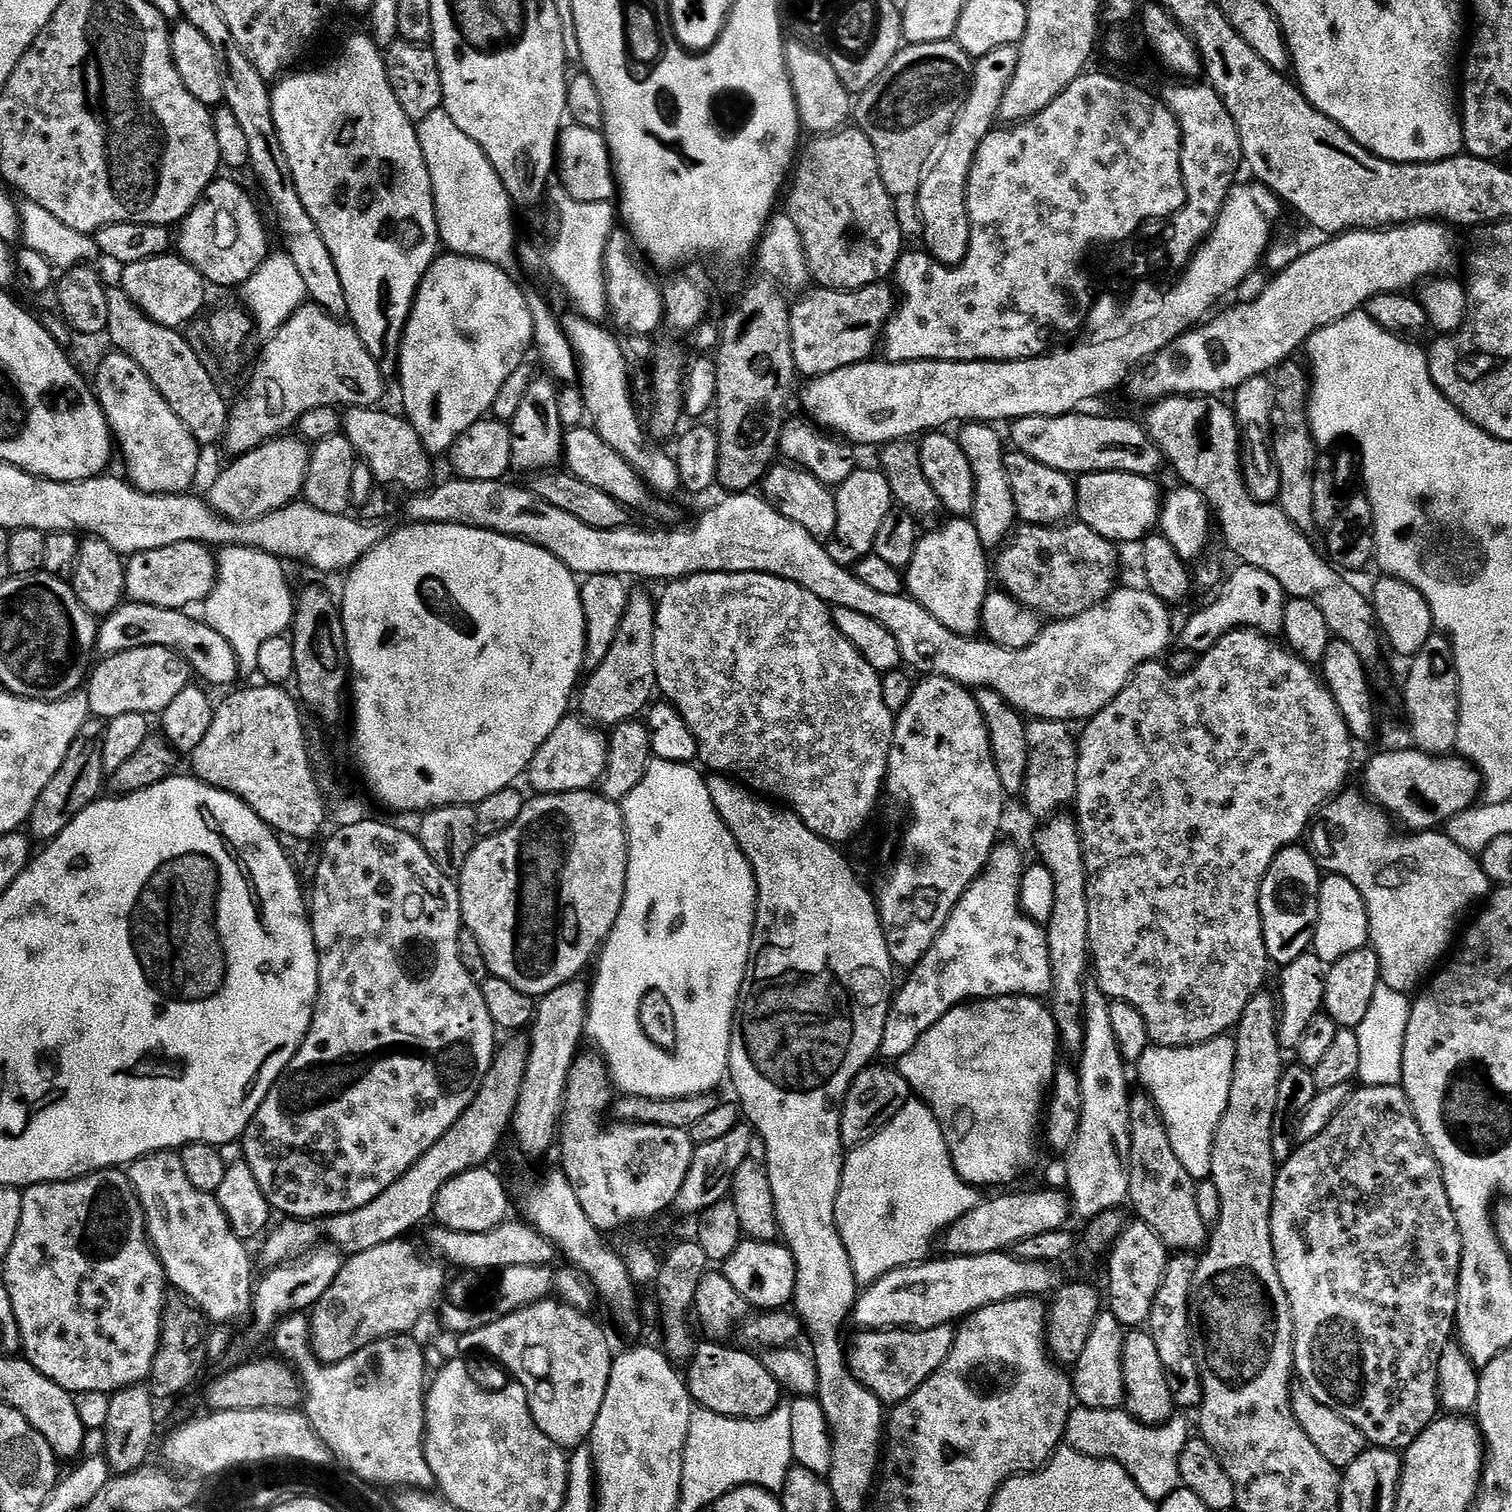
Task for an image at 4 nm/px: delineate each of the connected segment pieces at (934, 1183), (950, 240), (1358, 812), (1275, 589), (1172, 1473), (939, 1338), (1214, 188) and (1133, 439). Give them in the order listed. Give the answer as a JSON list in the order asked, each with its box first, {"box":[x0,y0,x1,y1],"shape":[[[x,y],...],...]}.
[{"box":[836,1099,978,1270],"shape":[[[909,1099],[908,1105],[888,1123],[885,1128],[879,1132],[872,1140],[867,1140],[865,1144],[859,1148],[851,1149],[847,1153],[844,1162],[844,1173],[842,1174],[842,1182],[840,1183],[840,1193],[838,1194],[838,1202],[836,1203],[836,1225],[840,1231],[841,1238],[844,1239],[846,1250],[850,1254],[853,1265],[860,1264],[881,1264],[881,1269],[891,1270],[897,1266],[907,1266],[909,1264],[922,1264],[929,1259],[928,1251],[932,1248],[932,1243],[936,1240],[936,1235],[947,1233],[953,1224],[958,1223],[968,1212],[972,1212],[978,1203],[977,1189],[971,1184],[966,1183],[963,1178],[954,1170],[954,1162],[950,1150],[946,1146],[946,1138],[942,1134],[942,1126],[938,1122],[938,1118],[934,1118],[934,1114],[929,1110],[928,1105],[919,1099]]]},{"box":[919,44,1019,266],"shape":[[[1007,44],[998,46],[998,50],[990,50],[990,54],[975,61],[968,97],[964,99],[952,129],[930,154],[927,171],[920,184],[919,217],[923,223],[923,247],[940,264],[959,266],[968,253],[968,175],[978,154],[978,146],[982,146],[997,123],[1002,94],[1006,94],[1006,86],[1010,86],[1010,78],[1014,78],[1014,70],[1018,70],[1019,53],[1017,45]]]},{"box":[1310,790,1494,994],"shape":[[[1345,790],[1320,809],[1310,828],[1310,851],[1321,873],[1341,876],[1358,886],[1358,894],[1362,894],[1366,906],[1368,939],[1378,965],[1379,979],[1390,986],[1390,990],[1408,994],[1411,988],[1419,989],[1425,983],[1429,973],[1445,959],[1444,951],[1451,944],[1453,947],[1460,915],[1467,908],[1475,909],[1493,891],[1494,885],[1483,872],[1479,859],[1458,847],[1443,831],[1395,836],[1393,821],[1384,809],[1373,804],[1367,795],[1357,792]]]},{"box":[1178,564,1286,654],"shape":[[[1240,564],[1236,569],[1227,573],[1226,579],[1220,584],[1218,591],[1215,593],[1216,601],[1208,604],[1205,608],[1200,608],[1188,621],[1184,624],[1184,629],[1179,629],[1178,644],[1185,648],[1188,652],[1196,652],[1195,654],[1203,654],[1209,652],[1216,644],[1217,640],[1223,638],[1228,632],[1237,630],[1251,630],[1261,632],[1264,636],[1273,638],[1279,637],[1284,631],[1284,606],[1286,603],[1286,593],[1282,590],[1282,586],[1278,586],[1278,582],[1270,574],[1266,574],[1266,570],[1258,570],[1252,568],[1249,564]]]},{"box":[1067,1407,1190,1502],"shape":[[[1077,1407],[1068,1421],[1067,1443],[1084,1456],[1113,1460],[1115,1464],[1122,1465],[1132,1476],[1132,1483],[1137,1484],[1146,1498],[1163,1502],[1182,1484],[1179,1460],[1190,1439],[1188,1424],[1172,1418],[1161,1426],[1153,1426],[1136,1419],[1131,1411],[1124,1411],[1120,1408]]]},{"box":[849,1325,955,1406],"shape":[[[951,1325],[928,1329],[889,1329],[866,1330],[859,1333],[853,1348],[850,1348],[849,1368],[869,1391],[886,1406],[895,1406],[905,1402],[944,1364],[953,1348],[955,1329]]]},{"box":[1162,84,1243,272],"shape":[[[1181,84],[1184,84],[1180,88],[1182,96],[1165,99],[1165,108],[1179,122],[1180,169],[1187,196],[1183,206],[1171,217],[1162,232],[1166,258],[1176,272],[1187,267],[1193,253],[1212,232],[1229,190],[1235,185],[1233,177],[1243,163],[1237,127],[1217,92],[1206,84]]]},{"box":[1010,415,1162,478],"shape":[[[1080,415],[1013,420],[1010,424],[1011,447],[1042,462],[1042,466],[1069,474],[1122,471],[1151,478],[1156,476],[1155,472],[1162,465],[1162,453],[1139,423],[1136,425],[1132,420],[1119,420],[1116,416]]]}]

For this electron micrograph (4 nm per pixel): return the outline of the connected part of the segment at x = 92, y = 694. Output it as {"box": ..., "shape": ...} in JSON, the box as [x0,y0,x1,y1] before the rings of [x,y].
{"box":[86,647,192,722],"shape":[[[142,647],[113,653],[104,660],[97,669],[93,669],[86,695],[89,713],[106,722],[124,714],[140,713],[147,718],[153,714],[161,715],[192,682],[188,661],[166,647]]]}

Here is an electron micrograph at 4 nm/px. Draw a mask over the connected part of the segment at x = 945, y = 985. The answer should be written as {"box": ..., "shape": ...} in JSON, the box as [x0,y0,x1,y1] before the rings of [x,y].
{"box":[879,842,1052,1062],"shape":[[[1011,842],[997,843],[996,847],[992,849],[988,864],[984,867],[978,879],[973,882],[961,900],[955,906],[949,921],[946,922],[945,928],[941,930],[940,936],[933,944],[931,950],[927,953],[924,960],[915,967],[911,973],[912,978],[905,982],[904,989],[895,993],[892,1001],[892,1008],[888,1012],[888,1021],[886,1022],[886,1030],[882,1038],[882,1046],[880,1047],[879,1055],[885,1056],[885,1061],[899,1062],[906,1054],[910,1054],[914,1050],[914,1046],[920,1042],[922,1034],[926,1034],[926,1030],[930,1030],[930,1026],[934,1026],[934,1022],[938,1022],[943,1016],[947,1014],[957,1004],[967,1004],[974,1000],[993,1000],[999,996],[1034,996],[1037,998],[1044,998],[1052,991],[1052,978],[1051,978],[1051,958],[1050,950],[1048,949],[1047,936],[1048,933],[1039,923],[1031,920],[1030,917],[1024,913],[1023,906],[1020,904],[1020,882],[1021,876],[1026,871],[1026,860],[1019,853],[1019,850]]]}

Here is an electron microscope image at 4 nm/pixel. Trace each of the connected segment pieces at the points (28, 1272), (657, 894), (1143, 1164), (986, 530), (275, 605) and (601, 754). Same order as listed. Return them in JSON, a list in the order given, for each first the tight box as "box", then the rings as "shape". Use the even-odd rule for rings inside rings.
[{"box":[2,1170,166,1394],"shape":[[[112,1170],[107,1174],[93,1174],[86,1176],[82,1180],[70,1180],[67,1184],[33,1184],[31,1188],[23,1189],[22,1192],[22,1222],[18,1226],[18,1234],[14,1238],[14,1246],[10,1250],[10,1254],[2,1261],[2,1279],[6,1282],[6,1290],[10,1290],[10,1302],[14,1306],[14,1314],[16,1315],[16,1321],[20,1327],[20,1338],[22,1341],[22,1352],[26,1357],[29,1364],[33,1364],[43,1376],[54,1381],[58,1386],[62,1386],[67,1392],[73,1394],[81,1394],[85,1392],[103,1392],[107,1394],[113,1394],[122,1391],[124,1388],[134,1387],[136,1385],[143,1385],[145,1381],[151,1377],[152,1367],[154,1366],[155,1358],[159,1354],[160,1346],[160,1330],[163,1326],[163,1314],[165,1308],[165,1297],[166,1297],[166,1277],[164,1275],[164,1267],[160,1265],[160,1257],[152,1248],[148,1245],[149,1237],[145,1235],[143,1231],[136,1232],[133,1236],[124,1236],[128,1232],[128,1228],[132,1228],[138,1224],[138,1226],[144,1224],[144,1209],[137,1203],[136,1193],[133,1185],[130,1183],[127,1175],[120,1170]]]},{"box":[586,759,758,1100],"shape":[[[653,759],[642,782],[634,786],[632,793],[622,802],[624,825],[628,831],[628,886],[624,891],[624,905],[620,917],[616,919],[612,933],[608,935],[606,947],[599,957],[600,969],[596,972],[596,981],[590,984],[586,1036],[589,1041],[593,1040],[596,1043],[595,1051],[607,1064],[608,1075],[612,1077],[613,1085],[625,1096],[678,1100],[716,1092],[715,1088],[723,1082],[724,1075],[728,1072],[728,1059],[732,1056],[732,1023],[735,1020],[737,1023],[738,1020],[738,1005],[746,988],[746,977],[749,975],[750,961],[754,956],[752,935],[755,934],[756,928],[758,932],[756,876],[752,873],[752,864],[744,857],[734,834],[730,834],[726,822],[718,814],[710,798],[707,779],[703,775],[700,777],[694,769],[695,767],[687,764],[675,764],[672,760]],[[608,1000],[620,1004],[620,1008],[608,1009]]]},{"box":[1127,1094,1210,1253],"shape":[[[1148,1094],[1141,1095],[1133,1095],[1130,1099],[1132,1117],[1130,1118],[1130,1158],[1128,1159],[1130,1186],[1128,1187],[1127,1203],[1132,1204],[1133,1210],[1140,1215],[1137,1217],[1142,1223],[1150,1226],[1150,1230],[1154,1230],[1154,1234],[1158,1234],[1158,1238],[1162,1238],[1164,1245],[1173,1253],[1199,1253],[1207,1245],[1210,1224],[1209,1221],[1202,1218],[1199,1210],[1198,1194],[1196,1193],[1198,1182],[1186,1172],[1186,1168],[1174,1154],[1167,1128],[1155,1103]]]},{"box":[958,423,1016,549],"shape":[[[967,423],[961,427],[958,441],[970,464],[975,480],[975,492],[970,519],[978,531],[979,540],[985,549],[997,549],[1007,539],[1016,524],[1016,507],[1013,504],[1013,492],[1005,472],[1005,449],[995,430],[987,423]]]},{"box":[202,545,296,675],"shape":[[[232,545],[223,548],[217,555],[218,578],[215,588],[202,604],[202,619],[211,629],[222,634],[235,652],[243,675],[256,674],[259,671],[261,650],[271,640],[283,637],[295,620],[296,598],[290,588],[290,582],[283,561],[274,555],[266,554],[257,548]]]},{"box":[528,717,608,795],"shape":[[[565,717],[529,764],[528,779],[534,792],[552,795],[593,789],[607,772],[608,741],[601,731],[588,727],[579,717]]]}]

